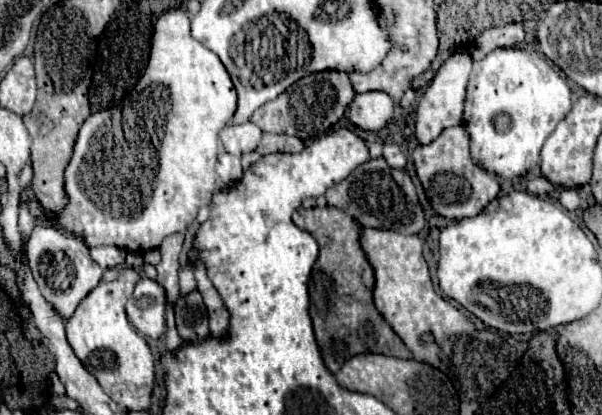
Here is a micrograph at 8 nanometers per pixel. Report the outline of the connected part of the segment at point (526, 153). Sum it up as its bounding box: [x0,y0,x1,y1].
[464,49,570,179]

